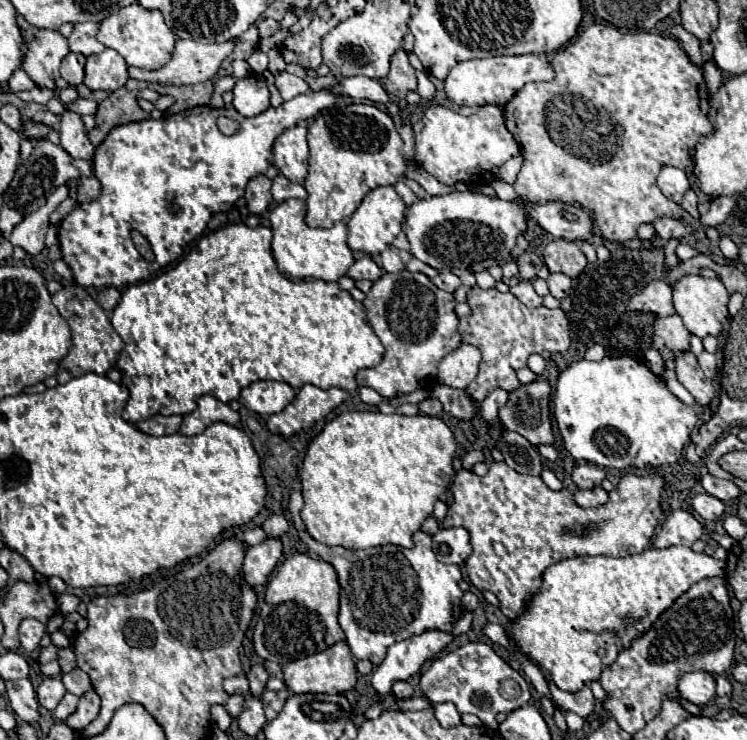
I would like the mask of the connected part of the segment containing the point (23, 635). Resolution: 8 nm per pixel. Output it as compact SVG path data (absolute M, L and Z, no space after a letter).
M25 619L19 627L19 639L21 639L21 647L25 651L37 649L43 635L45 635L45 623L41 623L37 619Z

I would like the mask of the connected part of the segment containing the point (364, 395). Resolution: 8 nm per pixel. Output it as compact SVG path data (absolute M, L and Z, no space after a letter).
M361 387L359 389L359 399L367 405L379 405L381 403L381 395L375 391L375 389L369 389L369 387Z

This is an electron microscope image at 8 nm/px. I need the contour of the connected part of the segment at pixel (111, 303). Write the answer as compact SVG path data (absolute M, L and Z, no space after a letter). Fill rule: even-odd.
M105 287L105 289L101 289L99 295L97 295L97 303L99 303L101 309L105 309L105 311L113 311L115 305L119 303L119 299L121 299L121 293L119 293L115 287Z

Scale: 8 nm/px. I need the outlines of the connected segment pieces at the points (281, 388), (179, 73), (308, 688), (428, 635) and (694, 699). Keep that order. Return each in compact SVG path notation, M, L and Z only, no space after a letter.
M255 381L241 391L239 403L259 415L273 415L293 401L295 389L281 381Z
M177 39L175 41L175 49L171 53L171 59L159 67L159 69L139 69L139 67L128 67L129 77L133 79L141 79L141 81L151 81L151 83L171 83L171 85L187 85L187 83L201 83L201 81L207 81L211 79L221 61L231 55L233 51L233 41L227 41L227 43L221 43L221 45L203 45L203 43L197 43L193 39Z
M339 641L337 645L331 645L329 649L309 655L305 659L297 659L291 661L285 669L285 683L293 693L345 693L349 689L355 687L357 683L357 669L355 669L355 661L349 653L349 645L345 645L345 641Z
M429 629L417 637L409 637L405 641L397 641L389 647L387 657L373 673L373 687L377 693L389 693L393 681L409 679L415 675L425 661L437 657L449 643L453 643L455 635L441 633L439 629Z
M689 671L679 677L679 697L695 705L705 705L715 695L715 677L705 671Z

